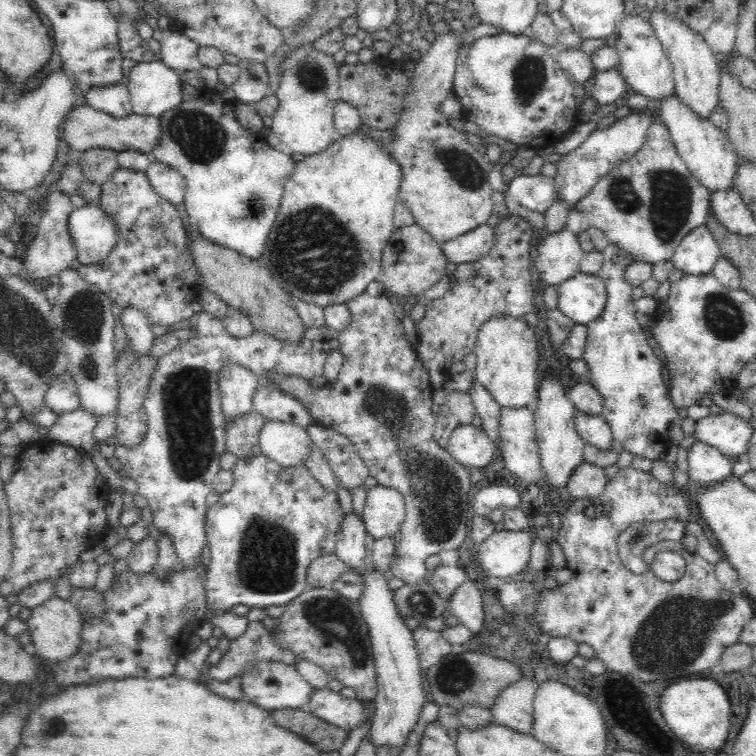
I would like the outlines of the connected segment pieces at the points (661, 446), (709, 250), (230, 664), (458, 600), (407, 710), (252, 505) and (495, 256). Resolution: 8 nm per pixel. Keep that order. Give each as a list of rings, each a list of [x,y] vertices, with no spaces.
[[[612,242],[600,250],[603,262],[595,276],[606,286],[606,304],[600,318],[587,325],[587,344],[583,356],[589,369],[586,379],[604,399],[602,416],[612,427],[614,439],[619,440],[623,449],[633,455],[658,459],[660,452],[670,445],[667,430],[680,417],[664,385],[660,361],[634,316],[637,309],[632,297],[633,287],[625,280],[624,269],[635,262],[634,256],[627,252],[619,269],[611,264],[612,256],[619,250]]]
[[[704,224],[684,236],[671,262],[675,269],[682,270],[685,274],[702,275],[711,273],[720,256],[720,248]]]
[[[248,621],[247,629],[229,642],[229,648],[221,654],[217,663],[208,668],[208,675],[218,682],[228,682],[242,676],[250,662],[280,661],[288,665],[296,662],[289,650],[278,648],[271,639],[271,632],[260,621]]]
[[[466,577],[465,581],[456,588],[452,598],[447,601],[451,614],[456,616],[459,624],[470,632],[477,633],[484,624],[484,603],[482,591],[474,579]]]
[[[376,569],[367,575],[362,574],[362,577],[366,581],[366,590],[364,590],[364,596],[359,600],[360,610],[362,611],[362,615],[364,615],[364,621],[366,621],[366,625],[368,625],[368,630],[370,631],[378,687],[378,694],[373,701],[375,711],[372,714],[372,727],[367,735],[368,741],[372,742],[372,747],[376,750],[380,750],[383,747],[392,747],[393,749],[403,751],[409,741],[410,733],[417,725],[420,712],[422,712],[422,708],[424,708],[424,704],[427,702],[426,696],[424,695],[424,691],[427,690],[424,672],[419,665],[419,656],[412,633],[402,623],[402,619],[400,619],[395,602],[391,597],[390,591],[388,591],[388,586],[384,582],[381,571]]]
[[[264,453],[258,456],[249,455],[239,458],[231,470],[233,483],[227,491],[220,493],[219,500],[208,506],[205,514],[205,533],[207,536],[207,546],[210,551],[210,564],[207,566],[207,577],[205,580],[205,600],[207,609],[214,611],[230,610],[235,604],[245,604],[248,607],[264,608],[265,606],[287,605],[293,598],[302,594],[309,586],[307,584],[308,566],[312,560],[320,558],[326,554],[332,554],[336,550],[340,529],[343,526],[343,513],[338,502],[336,492],[324,490],[306,466],[280,466],[276,461],[269,459]]]
[[[511,216],[503,223],[496,224],[494,235],[496,244],[488,256],[478,261],[458,264],[457,270],[450,276],[450,290],[430,303],[426,303],[426,314],[424,318],[415,325],[416,348],[415,352],[428,367],[431,384],[434,390],[444,389],[444,383],[449,379],[449,368],[454,362],[462,362],[466,354],[473,352],[480,326],[486,322],[512,317],[524,321],[526,316],[537,313],[534,300],[534,286],[532,286],[532,274],[530,274],[530,226],[528,221],[522,217]]]

